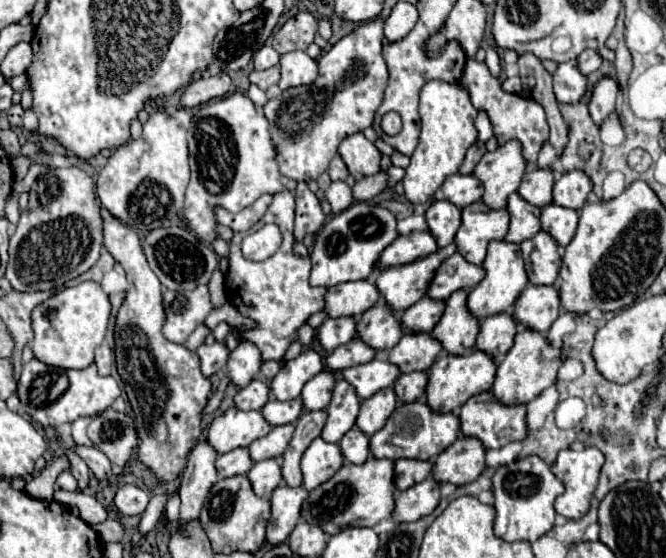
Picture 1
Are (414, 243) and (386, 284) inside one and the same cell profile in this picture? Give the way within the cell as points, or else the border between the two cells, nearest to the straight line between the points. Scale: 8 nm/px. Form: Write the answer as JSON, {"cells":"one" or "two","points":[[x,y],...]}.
{"cells":"two","points":[[376,272],[383,271],[385,268],[411,264],[411,262],[416,262],[421,258],[434,254],[438,249]]}

